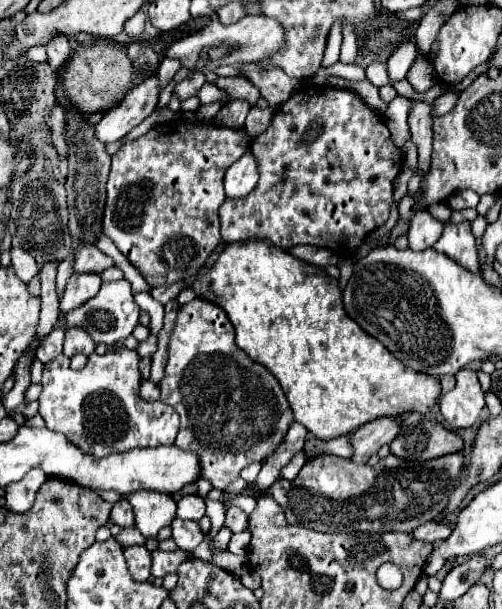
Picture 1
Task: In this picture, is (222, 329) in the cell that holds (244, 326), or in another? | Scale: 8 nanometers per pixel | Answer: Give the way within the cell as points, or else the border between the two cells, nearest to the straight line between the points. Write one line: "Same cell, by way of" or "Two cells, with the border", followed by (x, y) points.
Two cells, with the border (198, 298), (218, 304), (225, 310), (231, 324), (233, 324), (235, 344), (243, 352), (246, 352), (251, 360), (259, 363)

